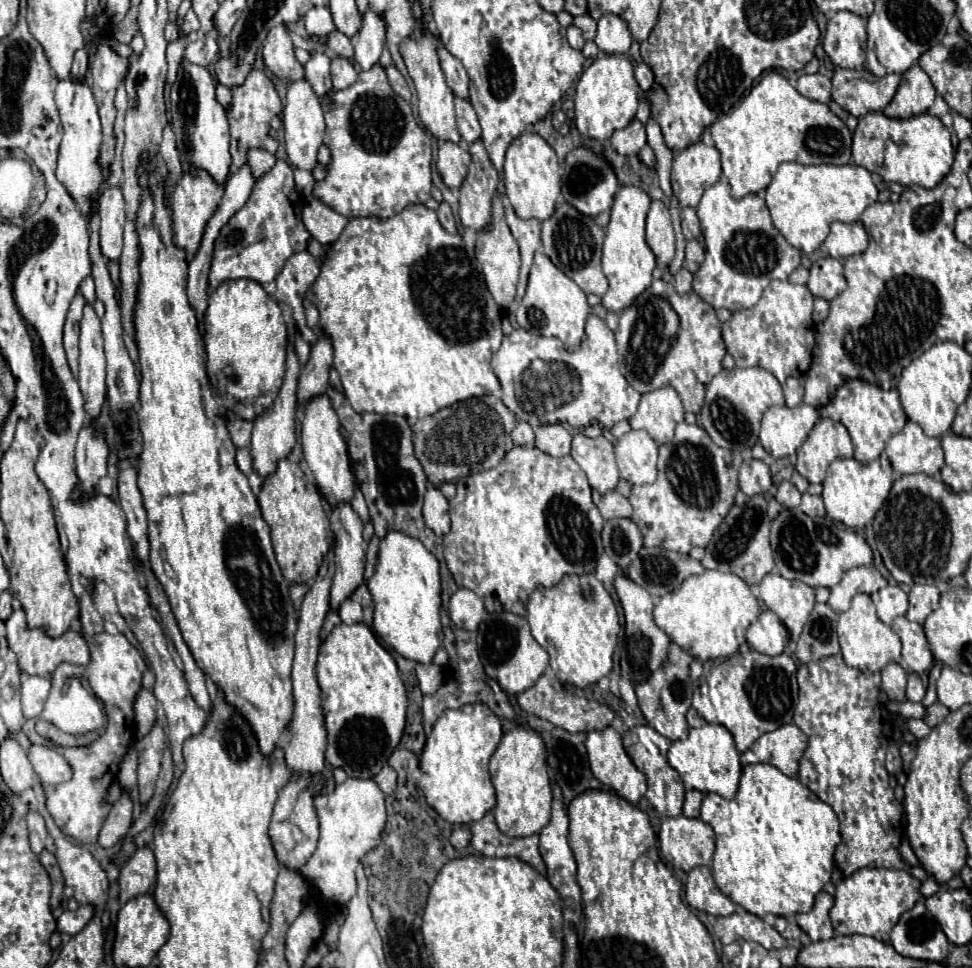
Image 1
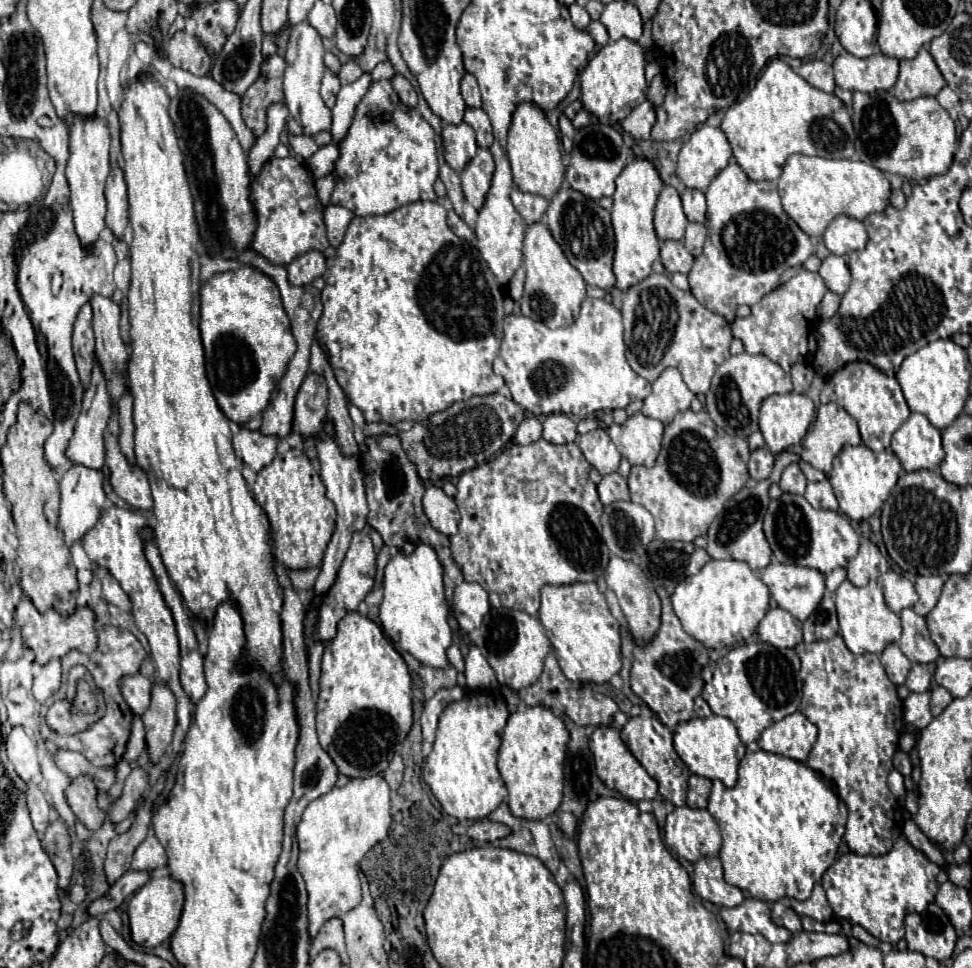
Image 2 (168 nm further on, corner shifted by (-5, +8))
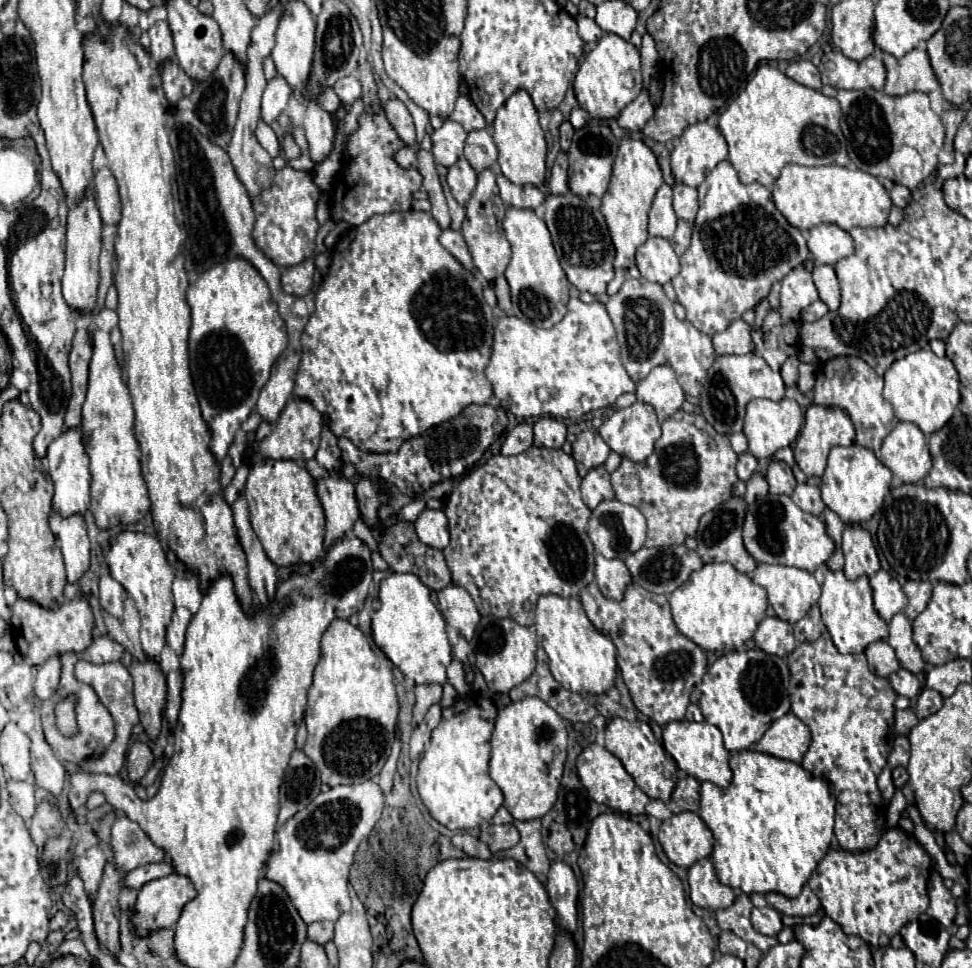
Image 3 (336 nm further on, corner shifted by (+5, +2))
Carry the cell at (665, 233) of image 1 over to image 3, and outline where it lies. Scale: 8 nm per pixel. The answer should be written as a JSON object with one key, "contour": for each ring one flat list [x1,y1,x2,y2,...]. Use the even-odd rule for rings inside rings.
{"contour":[[662,185,654,197,652,209,650,209,650,225,648,233,658,235,664,239,672,239,674,229,676,229,676,213,672,209,672,187]]}

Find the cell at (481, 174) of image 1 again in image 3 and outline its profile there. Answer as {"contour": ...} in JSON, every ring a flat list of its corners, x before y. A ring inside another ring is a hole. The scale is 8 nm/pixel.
{"contour":[[460,157,452,167,448,167,446,181,450,185,454,199,460,205,464,205,476,187,476,171,470,167,470,163,464,157]]}

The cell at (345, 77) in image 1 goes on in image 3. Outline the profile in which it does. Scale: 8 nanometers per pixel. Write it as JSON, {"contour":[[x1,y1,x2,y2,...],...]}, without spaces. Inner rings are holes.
{"contour":[[354,75,344,77,334,85,334,91,344,105,352,105,356,99,360,99,360,81]]}

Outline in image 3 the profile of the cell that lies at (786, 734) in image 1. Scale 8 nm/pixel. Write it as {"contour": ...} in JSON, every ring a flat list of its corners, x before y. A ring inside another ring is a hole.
{"contour":[[788,713,764,733,756,743,758,751,768,751,768,755,780,755,780,759,792,759,800,763,810,745,810,729,794,715]]}

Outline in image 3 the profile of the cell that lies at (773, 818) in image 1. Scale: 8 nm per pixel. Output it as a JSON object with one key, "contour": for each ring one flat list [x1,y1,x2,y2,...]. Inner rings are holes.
{"contour":[[756,749,736,751,730,757,730,769,734,779,730,787,720,789,710,781,700,787,700,811,708,829,714,833,712,863,720,881,732,889,750,893,782,893,786,897,800,895,802,887,810,879,812,871,824,859,834,837,834,807,836,797,830,793,828,781,804,771,802,765,786,759,760,753]]}

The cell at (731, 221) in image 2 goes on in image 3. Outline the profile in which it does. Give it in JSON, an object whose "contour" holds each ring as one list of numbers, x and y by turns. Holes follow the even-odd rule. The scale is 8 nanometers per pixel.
{"contour":[[720,161,706,175,704,183,700,183,698,187,698,199,700,209,694,221,692,243,680,257,682,271,672,279,672,285,680,305,686,309,686,319,700,333,712,337,714,333,724,331,732,321,740,319,744,311,754,309,764,297,768,297,776,281,784,279,788,271,792,271,808,259,808,247,802,231,792,227,776,209,772,191,760,183,740,183,738,173,730,165,730,161]]}

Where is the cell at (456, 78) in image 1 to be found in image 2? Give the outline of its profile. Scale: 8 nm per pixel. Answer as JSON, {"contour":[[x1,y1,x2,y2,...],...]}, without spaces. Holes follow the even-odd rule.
{"contour":[[464,73,460,85,462,85,462,97,464,97,466,105,480,107,482,105,482,97,480,97,480,89,478,89,476,77,472,73]]}

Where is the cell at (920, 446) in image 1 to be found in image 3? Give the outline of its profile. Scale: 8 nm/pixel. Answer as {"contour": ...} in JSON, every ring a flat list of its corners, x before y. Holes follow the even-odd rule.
{"contour":[[898,423,880,453,880,461,904,483,920,483,932,469,928,441,914,423]]}

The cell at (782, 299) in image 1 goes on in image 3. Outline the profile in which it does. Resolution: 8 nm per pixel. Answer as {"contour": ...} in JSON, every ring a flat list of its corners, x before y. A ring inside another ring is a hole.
{"contour":[[802,265,792,269,784,279,782,279,782,289,780,289,780,309,778,311,770,311,762,323,760,331,752,331,752,339,756,345,756,355,760,355,772,371,780,371,782,363,796,355,800,349,798,343,798,315,802,309,806,309,812,301,818,299,818,291,816,285,812,281,812,273,806,271]]}

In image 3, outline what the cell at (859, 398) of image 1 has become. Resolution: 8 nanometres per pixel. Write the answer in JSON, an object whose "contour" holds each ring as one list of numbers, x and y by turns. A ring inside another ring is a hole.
{"contour":[[836,357,822,363,816,371,816,387,814,387,814,403,816,405,834,405,844,409,854,427,856,427,856,443,878,453,878,445,886,433,898,423,892,411,892,405,882,397,882,377,864,363,860,357]]}

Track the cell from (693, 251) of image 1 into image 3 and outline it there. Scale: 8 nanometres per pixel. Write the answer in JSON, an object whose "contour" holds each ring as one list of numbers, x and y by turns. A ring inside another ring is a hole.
{"contour":[[680,219,680,221,678,221,678,227,676,227,676,233,674,233,674,237,670,239,676,255,682,255,682,253,688,249,688,245,690,245,690,233,692,233,692,225,690,225,688,221]]}

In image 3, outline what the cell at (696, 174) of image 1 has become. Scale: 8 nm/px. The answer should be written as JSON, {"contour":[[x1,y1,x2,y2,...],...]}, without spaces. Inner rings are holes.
{"contour":[[706,121,690,125,672,151,672,173,678,183,698,187,708,171,728,157,728,145,716,125]]}

